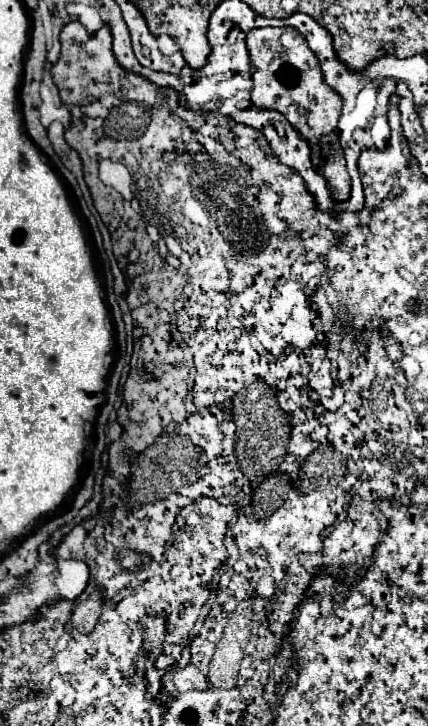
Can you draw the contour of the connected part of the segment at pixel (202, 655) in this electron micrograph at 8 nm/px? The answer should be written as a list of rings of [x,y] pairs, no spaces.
[[[212,644],[190,645],[190,663],[198,667],[205,675],[208,673],[209,664],[212,659]]]

